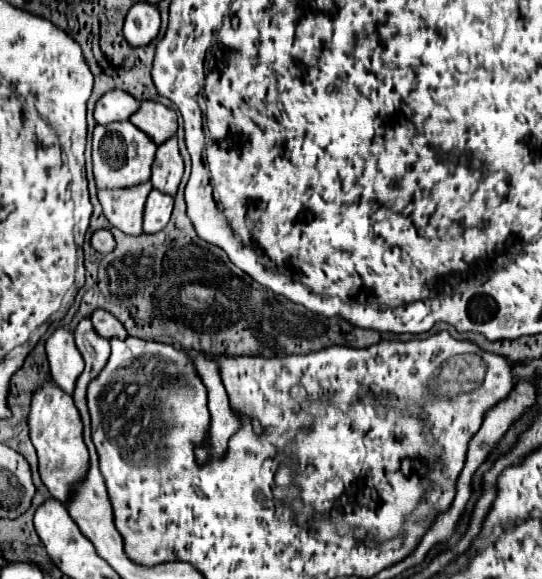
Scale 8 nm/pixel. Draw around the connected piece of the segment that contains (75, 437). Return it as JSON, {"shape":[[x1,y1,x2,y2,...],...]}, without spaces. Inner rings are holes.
{"shape":[[53,380,41,384,31,398,31,412,29,412,29,436,39,456,39,474,43,484,49,488,51,496,65,504,71,484,83,480,89,468,89,452,83,442,83,426,79,412,73,404,73,398,61,390]]}

